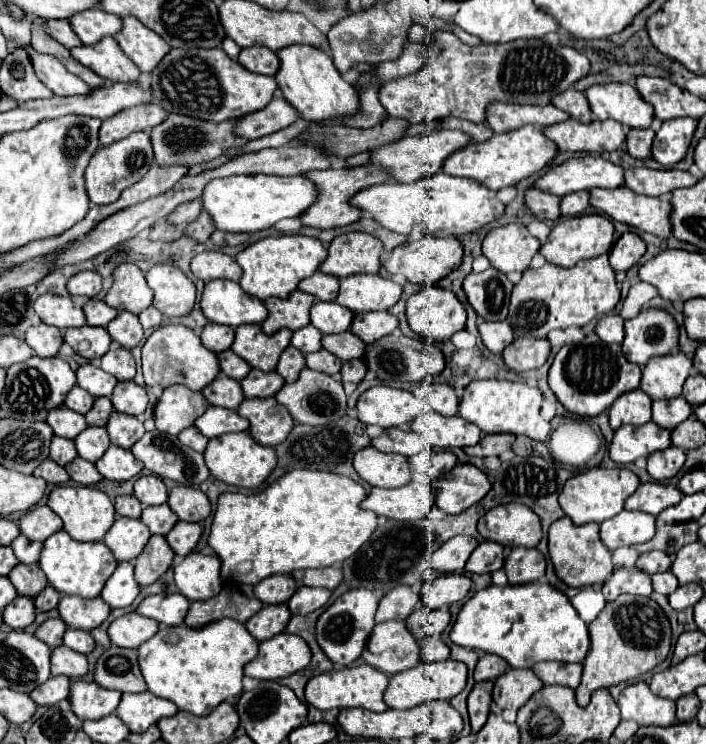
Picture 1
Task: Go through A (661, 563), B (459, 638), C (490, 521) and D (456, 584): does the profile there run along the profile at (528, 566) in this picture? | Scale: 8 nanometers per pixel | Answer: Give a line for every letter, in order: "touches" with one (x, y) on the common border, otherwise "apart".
A: apart
B: touches (523, 583)
C: touches (522, 546)
D: apart

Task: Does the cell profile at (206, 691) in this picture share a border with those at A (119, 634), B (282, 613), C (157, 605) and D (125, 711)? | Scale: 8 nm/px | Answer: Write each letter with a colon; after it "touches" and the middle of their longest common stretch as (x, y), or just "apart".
A: touches (149, 637)
B: touches (250, 633)
C: touches (171, 626)
D: touches (163, 697)

